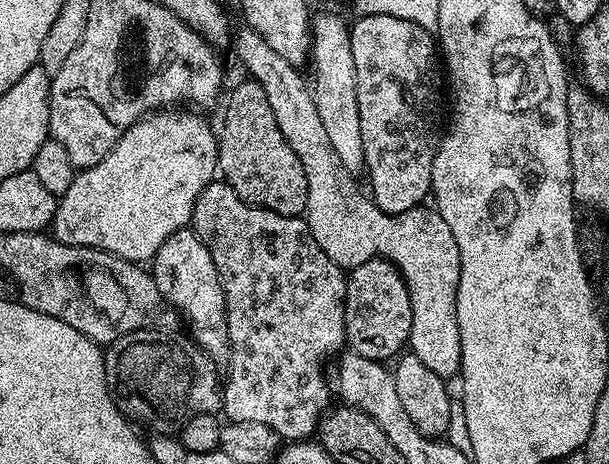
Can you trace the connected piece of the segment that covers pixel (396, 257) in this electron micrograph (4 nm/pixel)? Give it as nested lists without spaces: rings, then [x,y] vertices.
[[[241,27],[237,33],[235,30],[230,45],[231,48],[236,48],[237,59],[248,68],[247,76],[251,78],[251,80],[256,81],[262,87],[262,91],[266,91],[266,95],[270,99],[270,111],[274,111],[274,119],[278,119],[278,127],[282,131],[282,135],[286,135],[286,143],[290,143],[290,147],[294,147],[294,155],[298,155],[298,159],[302,163],[302,169],[306,171],[308,190],[306,191],[306,207],[304,208],[302,216],[310,227],[310,235],[314,235],[314,239],[318,242],[318,247],[322,247],[322,251],[326,251],[326,255],[330,255],[330,259],[334,259],[334,263],[338,263],[340,268],[345,271],[358,268],[362,259],[370,257],[383,257],[385,261],[392,262],[397,271],[403,275],[405,283],[408,284],[408,294],[410,295],[410,303],[412,304],[412,322],[410,323],[410,335],[408,336],[407,348],[414,355],[418,355],[418,359],[422,359],[422,363],[426,363],[426,367],[430,367],[430,371],[434,371],[434,375],[445,379],[455,378],[458,373],[458,354],[460,351],[458,311],[456,310],[458,279],[460,278],[460,256],[458,255],[458,243],[454,243],[454,235],[450,231],[450,223],[446,223],[446,219],[442,219],[442,215],[432,207],[417,207],[410,211],[402,211],[401,213],[382,212],[382,210],[376,206],[371,196],[369,196],[365,190],[364,193],[360,190],[360,185],[356,182],[357,178],[350,171],[346,171],[346,167],[342,167],[342,159],[338,159],[338,155],[334,152],[334,147],[331,146],[326,131],[322,128],[322,119],[318,115],[318,107],[314,107],[312,90],[306,77],[304,82],[304,77],[300,74],[301,70],[297,68],[297,66],[290,64],[286,59],[282,59],[282,55],[278,55],[278,51],[273,51],[270,48],[270,43],[266,43],[266,39],[262,39],[262,35],[258,35],[258,31],[254,31],[253,29]]]

